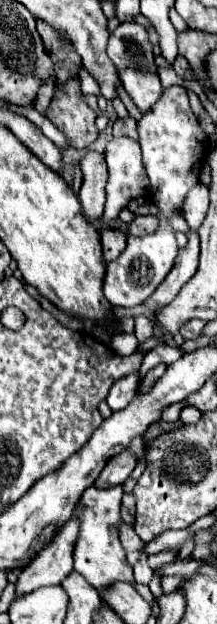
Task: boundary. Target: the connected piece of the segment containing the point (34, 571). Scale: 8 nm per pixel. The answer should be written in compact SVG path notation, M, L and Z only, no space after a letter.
M72 517L56 539L28 565L22 569L16 581L16 597L32 593L38 587L60 585L62 579L74 569L72 553L78 537L78 521Z

